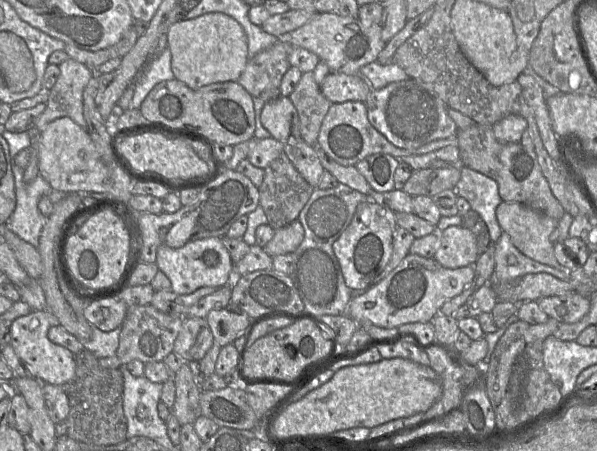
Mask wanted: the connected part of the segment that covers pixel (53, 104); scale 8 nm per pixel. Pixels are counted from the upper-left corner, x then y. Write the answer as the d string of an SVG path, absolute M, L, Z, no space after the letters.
M72 58L62 62L58 67L60 75L49 90L46 108L36 121L36 128L41 132L55 119L68 117L86 130L83 91L94 77L94 71Z

